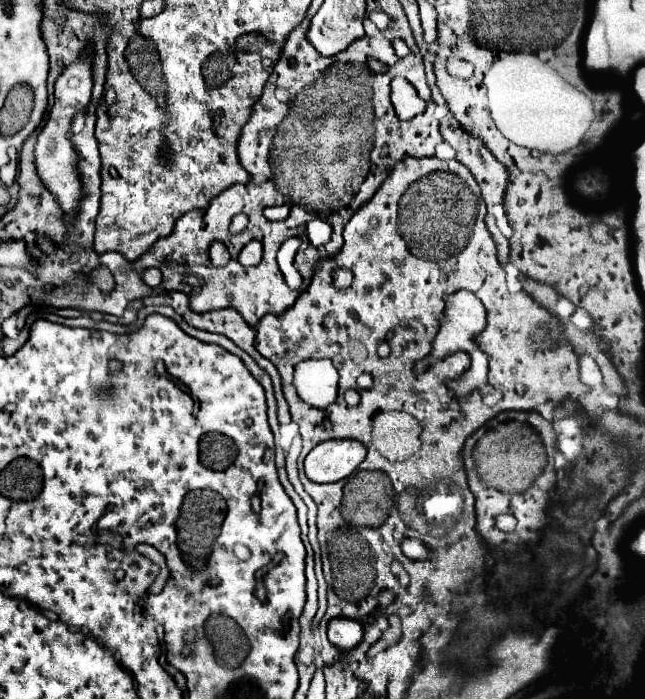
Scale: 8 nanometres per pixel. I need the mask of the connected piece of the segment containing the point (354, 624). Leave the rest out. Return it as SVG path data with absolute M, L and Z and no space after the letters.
M335 617L327 625L327 637L335 647L347 651L347 649L353 649L363 639L363 625L353 619Z

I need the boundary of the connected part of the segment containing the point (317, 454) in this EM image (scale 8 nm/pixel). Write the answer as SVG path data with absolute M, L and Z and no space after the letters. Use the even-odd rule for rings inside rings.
M329 439L305 457L305 475L313 483L335 483L349 477L367 457L367 447L353 439Z

